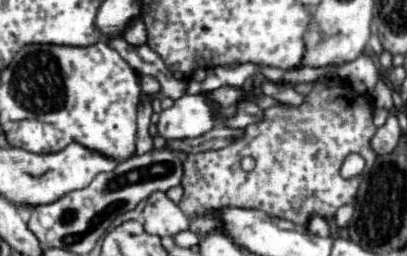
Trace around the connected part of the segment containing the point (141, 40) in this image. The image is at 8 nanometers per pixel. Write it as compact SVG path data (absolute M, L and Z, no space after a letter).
M132 21L130 27L122 35L130 45L144 45L146 43L146 27L142 21Z

